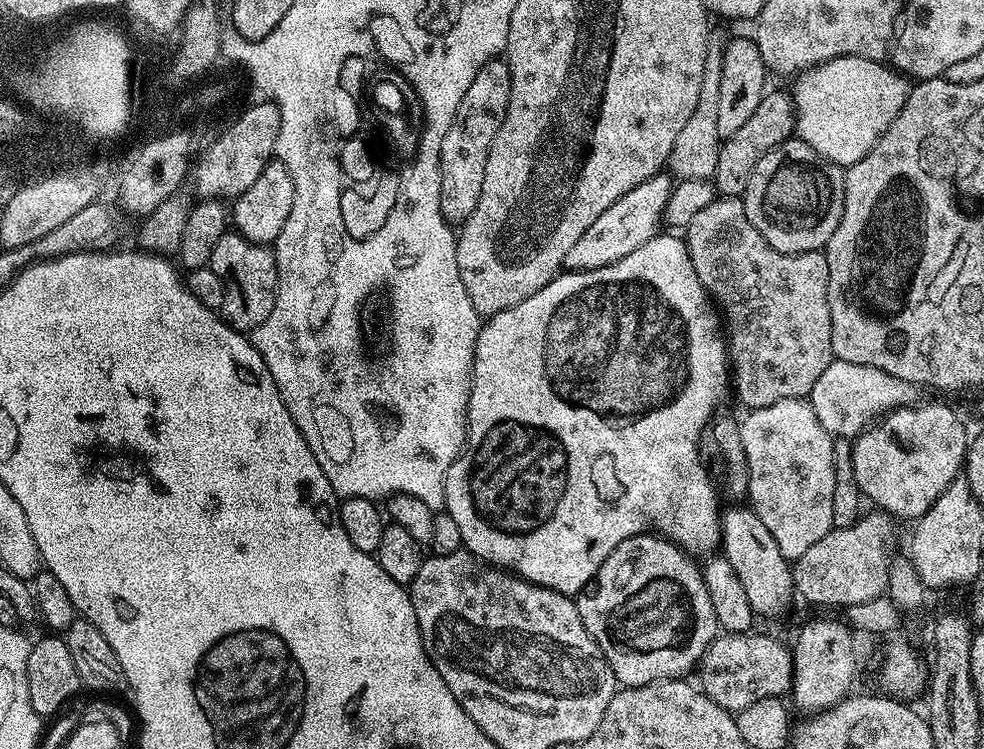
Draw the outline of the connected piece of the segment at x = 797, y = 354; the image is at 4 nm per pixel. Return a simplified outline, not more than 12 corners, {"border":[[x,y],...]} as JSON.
{"border":[[743,199],[688,223],[734,396],[808,398],[830,366],[830,266]]}

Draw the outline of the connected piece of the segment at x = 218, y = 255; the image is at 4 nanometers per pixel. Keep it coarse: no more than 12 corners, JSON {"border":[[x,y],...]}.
{"border":[[235,230],[208,267],[222,278],[219,315],[250,334],[274,310],[276,253]]}

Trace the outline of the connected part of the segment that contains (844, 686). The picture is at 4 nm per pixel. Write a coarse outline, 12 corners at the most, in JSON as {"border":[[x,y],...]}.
{"border":[[812,620],[791,645],[790,700],[804,714],[853,691],[856,640]]}

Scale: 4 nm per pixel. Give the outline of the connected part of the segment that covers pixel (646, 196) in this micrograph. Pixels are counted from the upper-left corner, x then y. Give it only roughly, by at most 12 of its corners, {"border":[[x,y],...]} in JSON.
{"border":[[673,177],[622,194],[574,242],[564,268],[598,270],[661,231]]}

